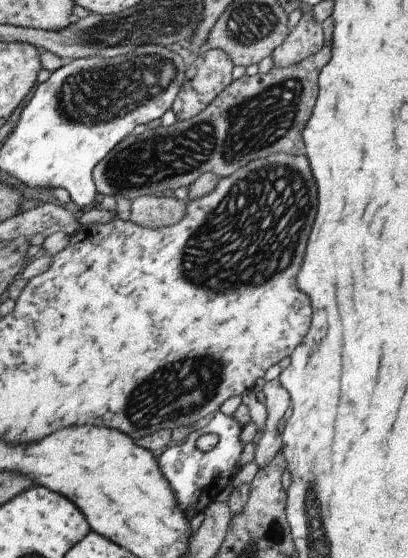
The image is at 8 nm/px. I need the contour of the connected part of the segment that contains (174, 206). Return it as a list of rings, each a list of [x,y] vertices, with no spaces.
[[[169,193],[161,197],[144,195],[130,201],[129,220],[141,227],[157,229],[177,223],[186,210],[186,203]]]

